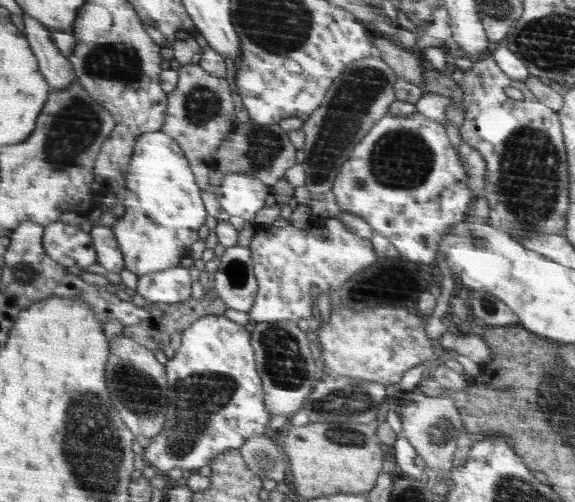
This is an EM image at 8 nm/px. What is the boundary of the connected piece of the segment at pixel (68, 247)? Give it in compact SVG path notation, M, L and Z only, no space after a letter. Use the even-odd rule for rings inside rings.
M65 218L45 226L44 246L49 256L66 268L78 266L94 270L98 265L93 235Z

